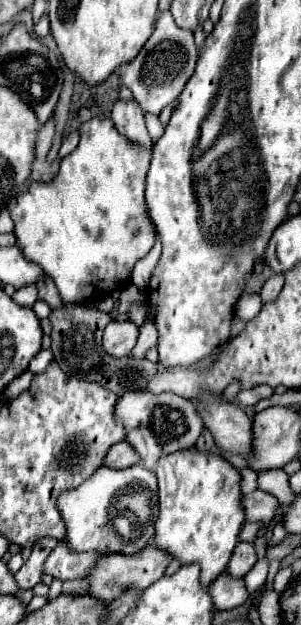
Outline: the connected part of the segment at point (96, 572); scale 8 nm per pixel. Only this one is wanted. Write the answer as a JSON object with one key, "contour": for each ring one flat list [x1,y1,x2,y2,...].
{"contour":[[152,543,148,545,148,549,144,549,140,553,134,553,134,555,122,555,122,553,102,555,102,561,98,561,98,565,94,565,94,569,86,577,88,595,110,603,112,599,120,597,128,589,144,591,148,585,152,585,154,581,158,581,164,575,164,569,170,563,170,559,172,557,166,557,166,553,160,551,158,547,154,547]]}

